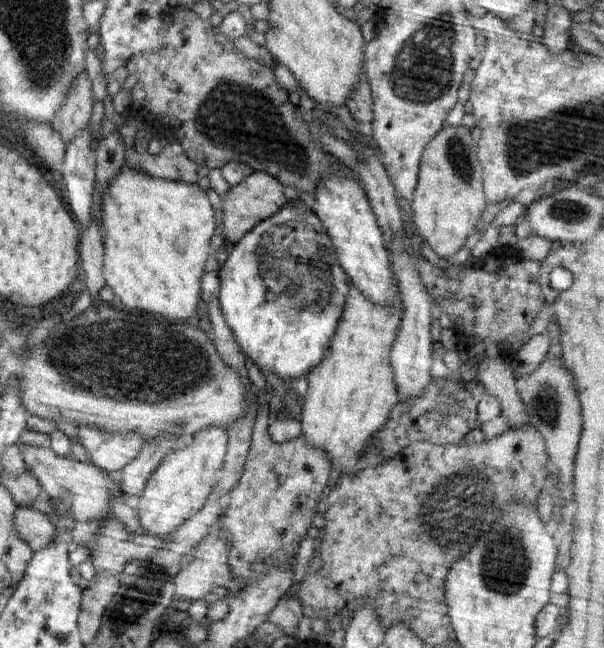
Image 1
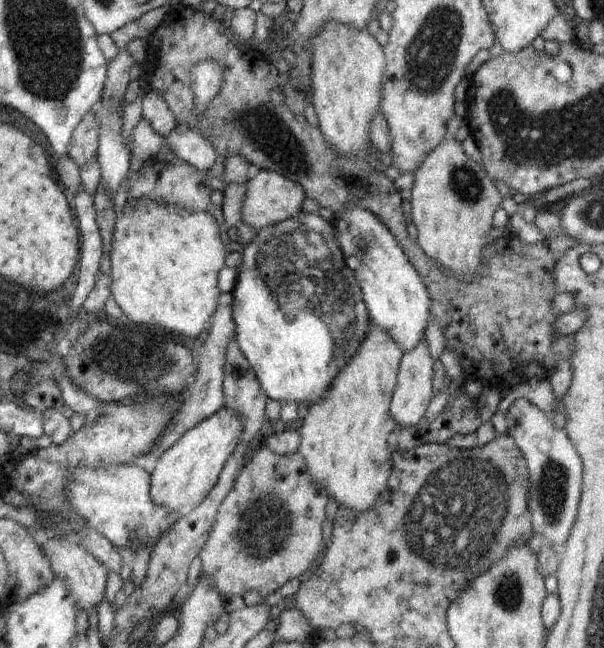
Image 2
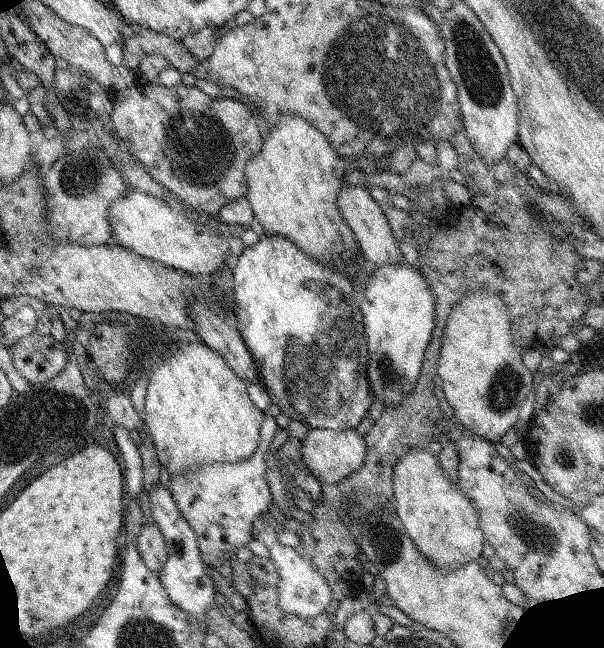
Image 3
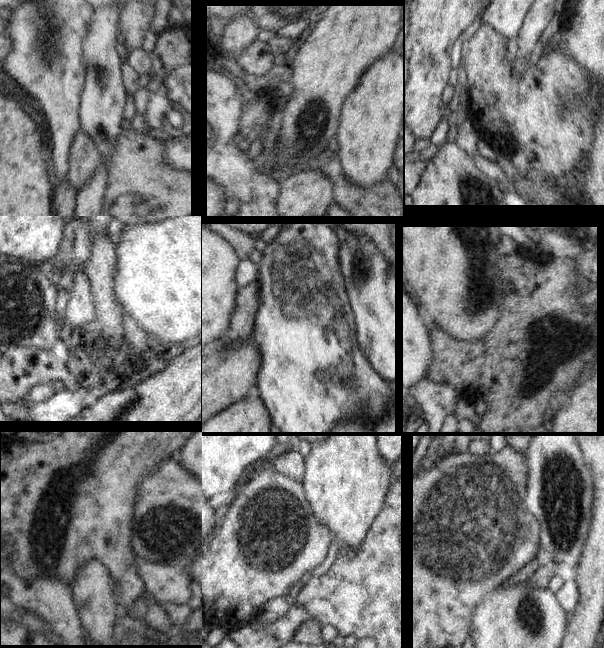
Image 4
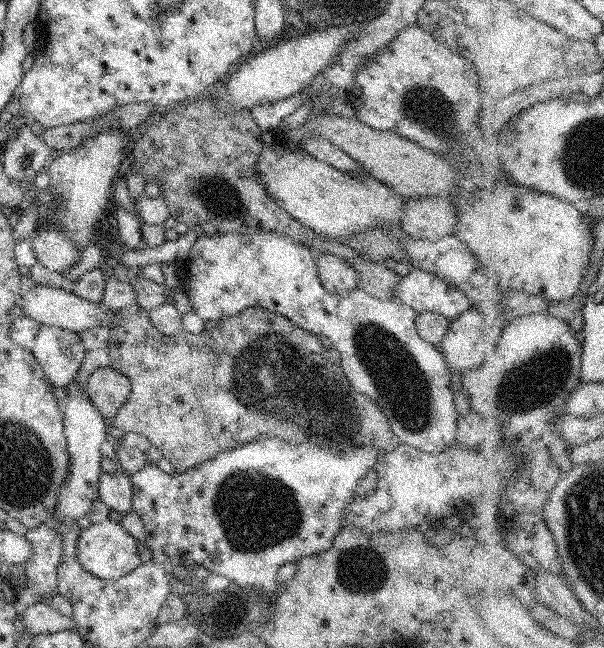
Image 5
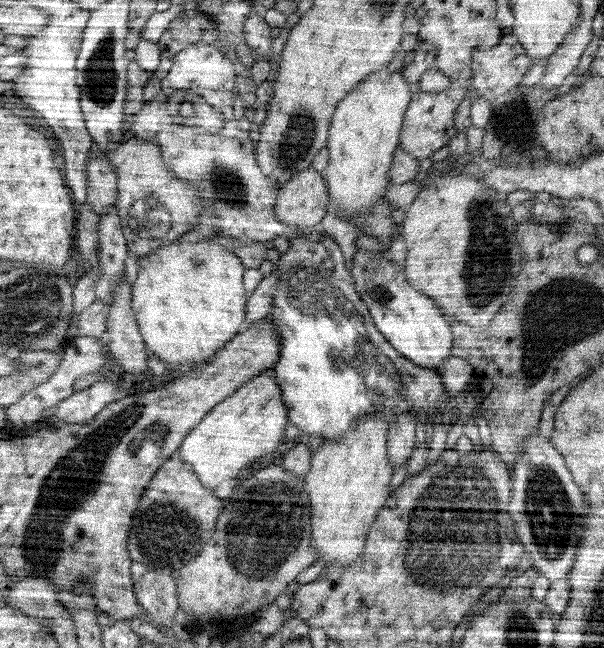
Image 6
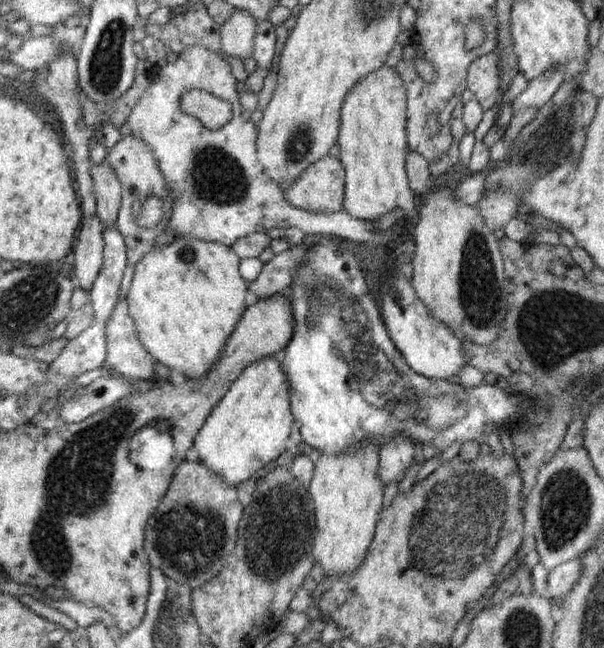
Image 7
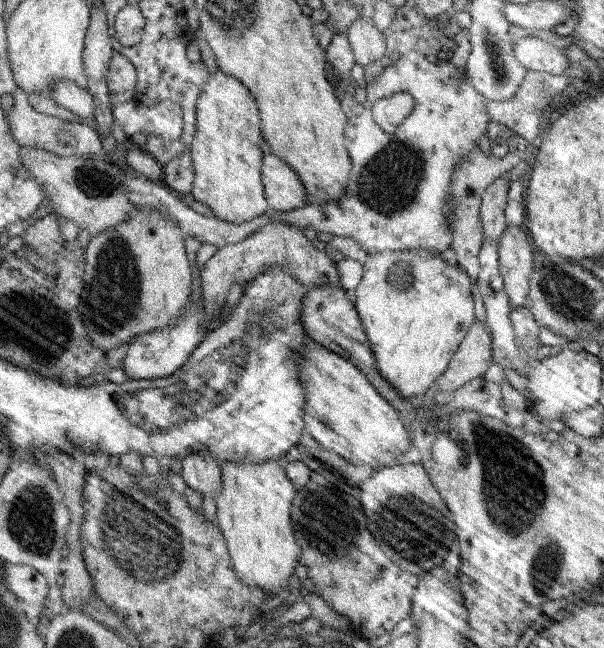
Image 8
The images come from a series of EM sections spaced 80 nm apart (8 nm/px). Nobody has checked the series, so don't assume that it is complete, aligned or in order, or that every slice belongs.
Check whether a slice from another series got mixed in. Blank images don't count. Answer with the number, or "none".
5

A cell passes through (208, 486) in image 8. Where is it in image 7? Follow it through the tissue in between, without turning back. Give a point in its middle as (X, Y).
(396, 456)

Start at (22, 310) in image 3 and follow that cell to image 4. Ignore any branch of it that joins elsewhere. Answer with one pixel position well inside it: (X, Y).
(65, 405)

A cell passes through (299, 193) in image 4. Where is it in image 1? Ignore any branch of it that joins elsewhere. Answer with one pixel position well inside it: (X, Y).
(261, 196)

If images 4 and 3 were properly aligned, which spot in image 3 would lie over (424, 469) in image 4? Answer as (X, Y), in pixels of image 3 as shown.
(361, 151)

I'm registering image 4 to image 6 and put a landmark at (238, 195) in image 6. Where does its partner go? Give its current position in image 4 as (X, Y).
(247, 193)

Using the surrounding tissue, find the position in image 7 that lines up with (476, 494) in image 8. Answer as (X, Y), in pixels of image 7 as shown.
(126, 490)

